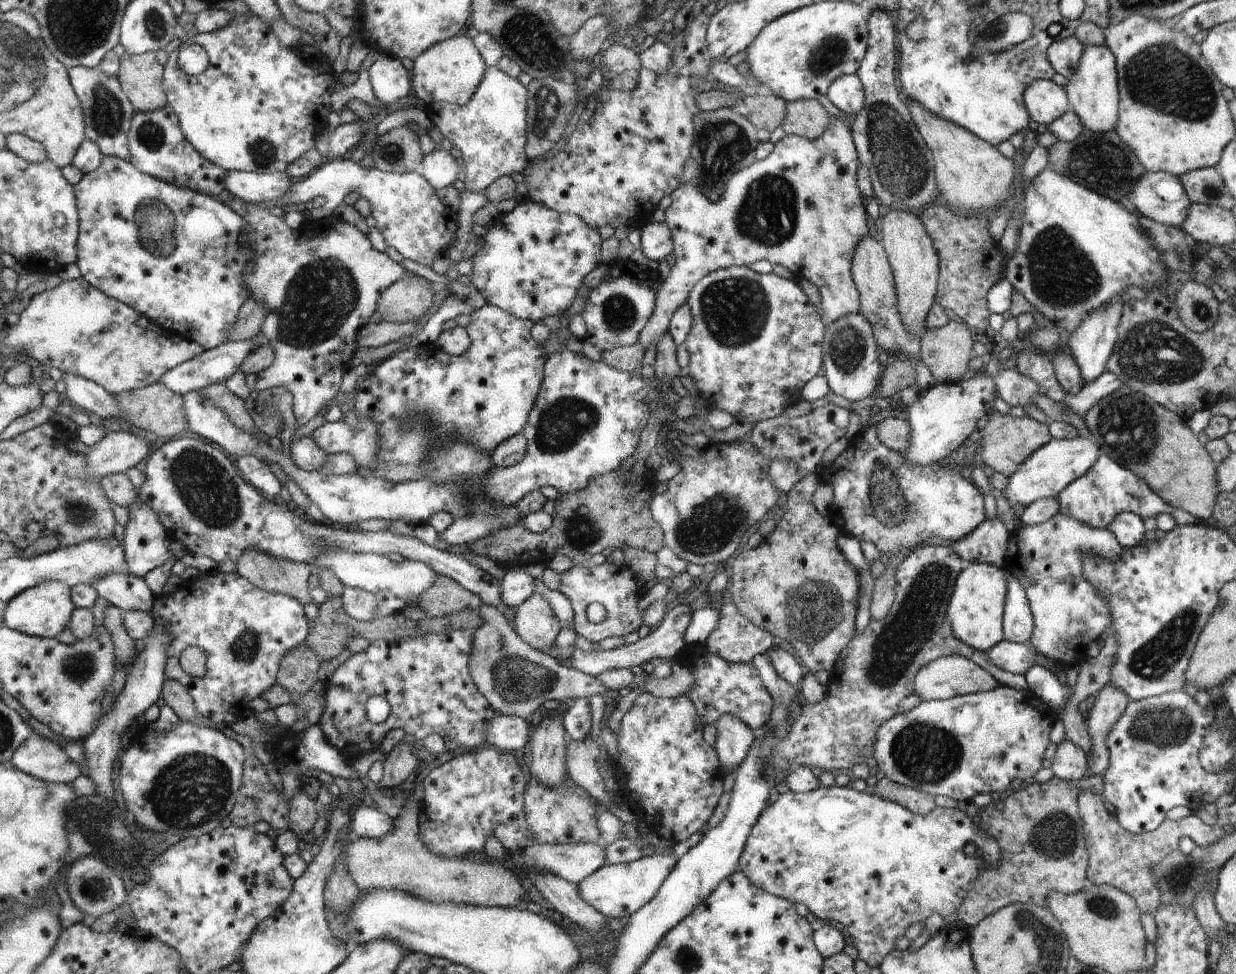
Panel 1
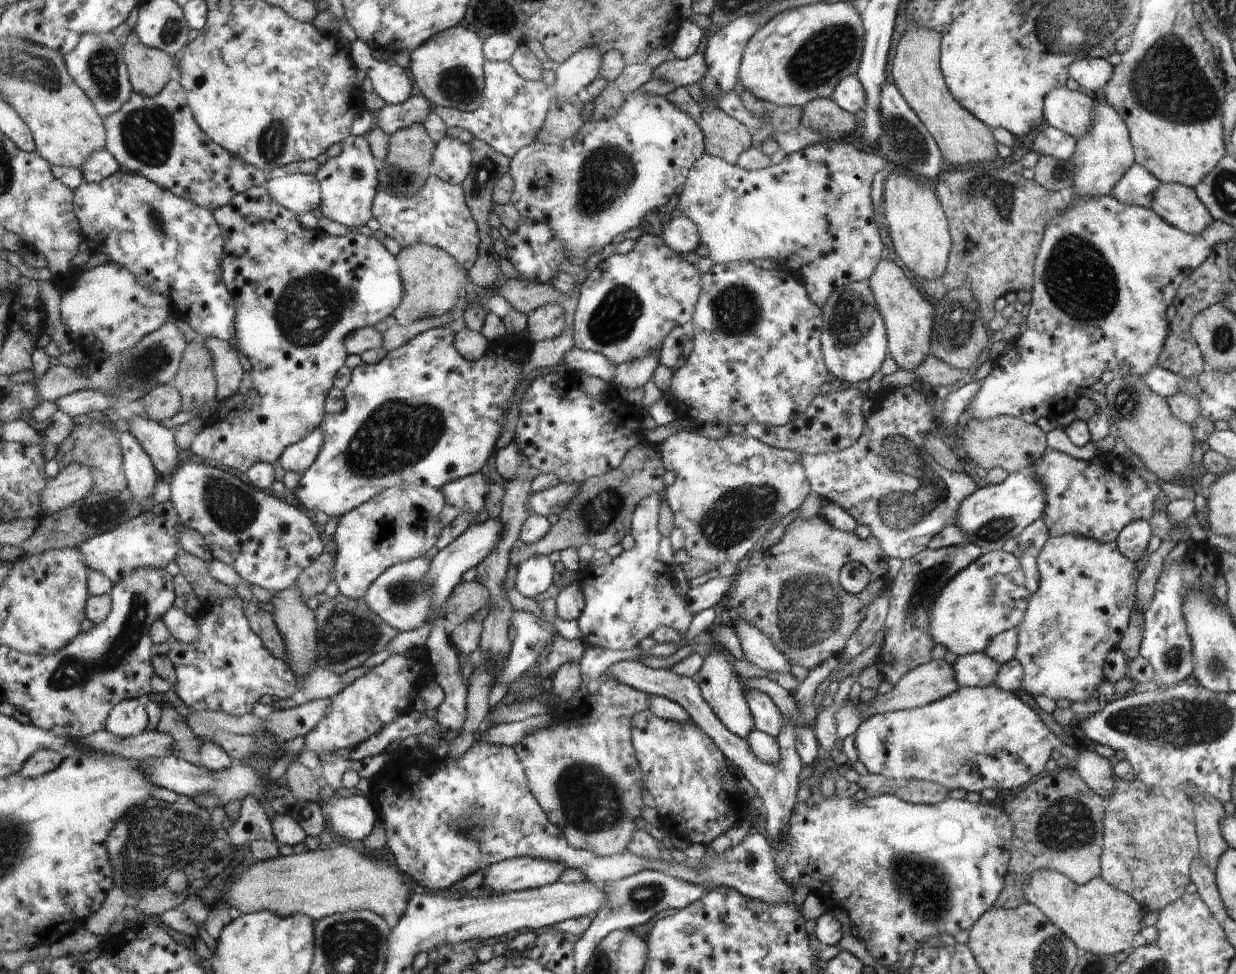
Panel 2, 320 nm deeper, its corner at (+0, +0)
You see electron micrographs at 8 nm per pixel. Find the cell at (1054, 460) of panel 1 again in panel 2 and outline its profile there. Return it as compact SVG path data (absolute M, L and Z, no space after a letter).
M1032 472L1011 473L1004 482L978 487L964 499L956 525L964 533L966 542L980 545L984 552L1000 551L1007 540L1016 539L1034 520L1040 519L1046 506L1043 487Z

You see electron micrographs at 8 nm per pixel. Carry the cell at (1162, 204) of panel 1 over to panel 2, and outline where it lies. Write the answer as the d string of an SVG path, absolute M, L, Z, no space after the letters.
M1135 163L1116 183L1111 194L1124 204L1149 208L1160 183L1152 173L1148 172L1148 169Z

